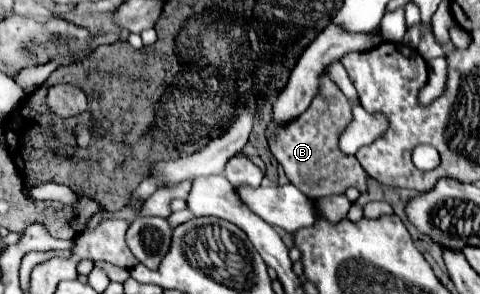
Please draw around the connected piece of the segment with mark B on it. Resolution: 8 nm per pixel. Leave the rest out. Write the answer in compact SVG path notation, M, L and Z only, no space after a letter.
M325 74L319 98L315 98L315 102L295 122L285 126L271 142L271 152L283 166L289 182L313 200L331 194L343 194L351 186L363 192L363 186L369 178L367 172L361 170L357 158L333 156L333 150L337 148L337 138L341 130L349 124L349 108L347 102L343 102L343 94L335 90L335 86L331 86L331 80Z

